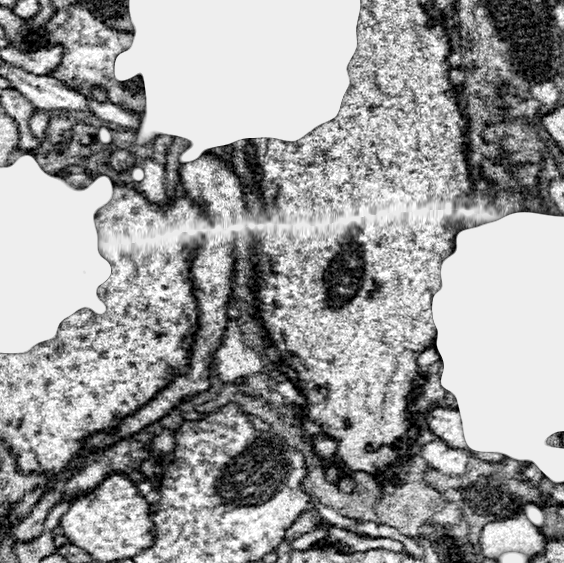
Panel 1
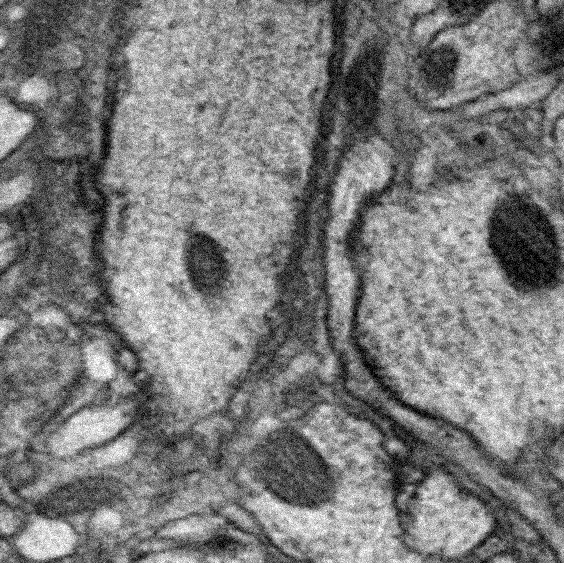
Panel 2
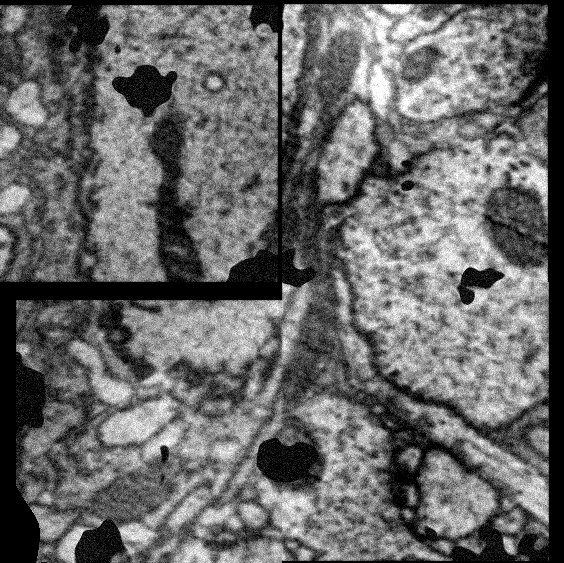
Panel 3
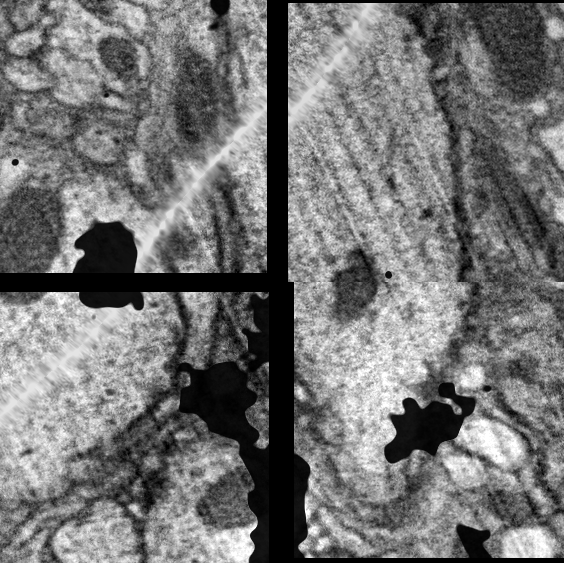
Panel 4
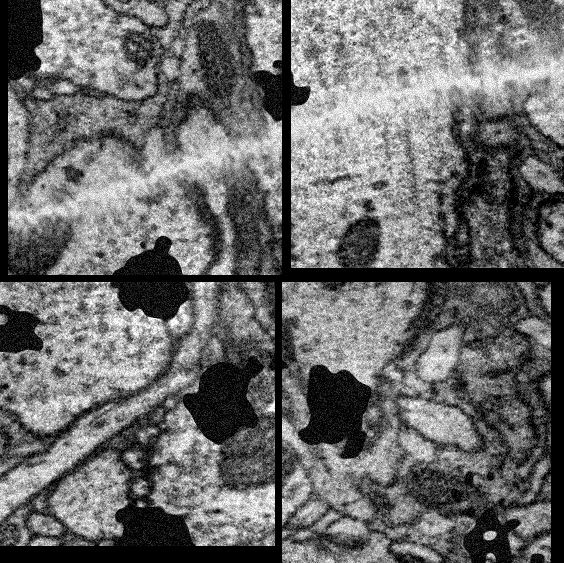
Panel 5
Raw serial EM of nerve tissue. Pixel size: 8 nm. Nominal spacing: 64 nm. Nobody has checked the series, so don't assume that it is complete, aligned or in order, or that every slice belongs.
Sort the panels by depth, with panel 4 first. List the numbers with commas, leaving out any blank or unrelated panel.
4, 1, 2, 5, 3

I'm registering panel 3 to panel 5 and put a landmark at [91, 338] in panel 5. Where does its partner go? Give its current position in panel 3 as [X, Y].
[453, 340]

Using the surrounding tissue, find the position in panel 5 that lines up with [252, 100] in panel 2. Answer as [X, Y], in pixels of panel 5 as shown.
[330, 88]

